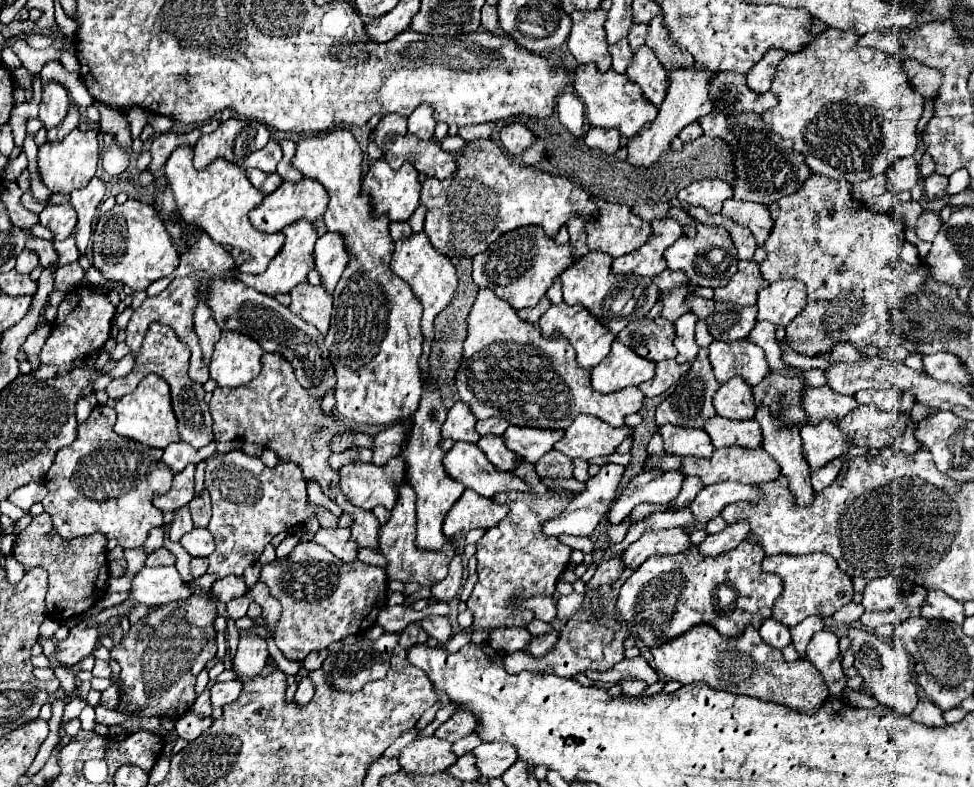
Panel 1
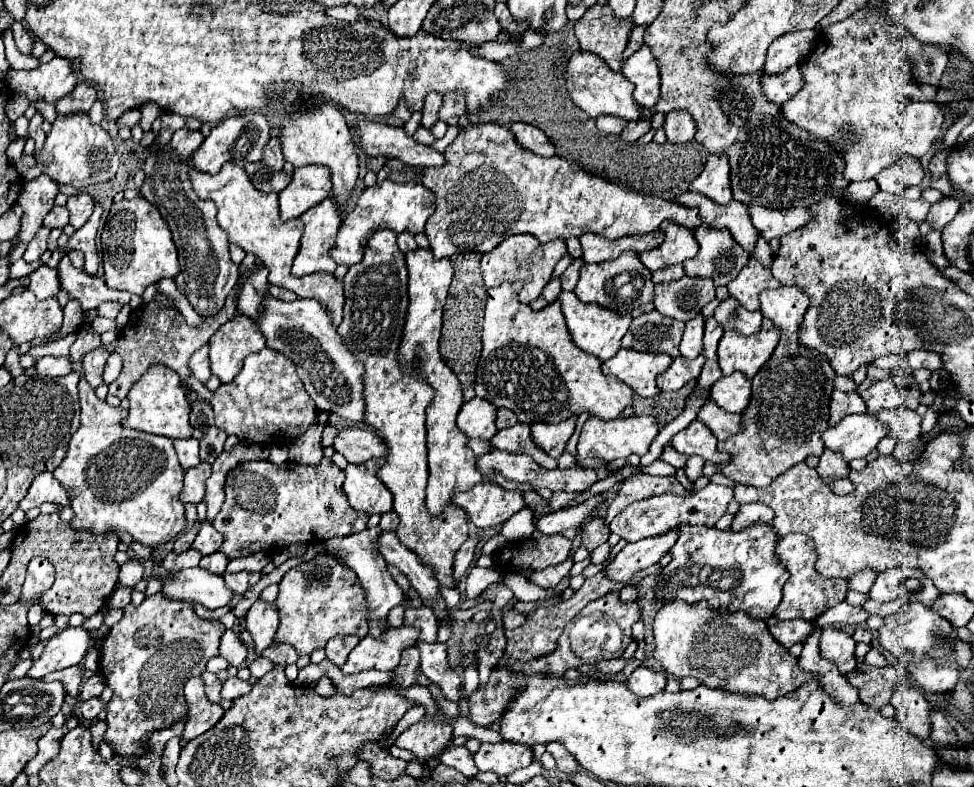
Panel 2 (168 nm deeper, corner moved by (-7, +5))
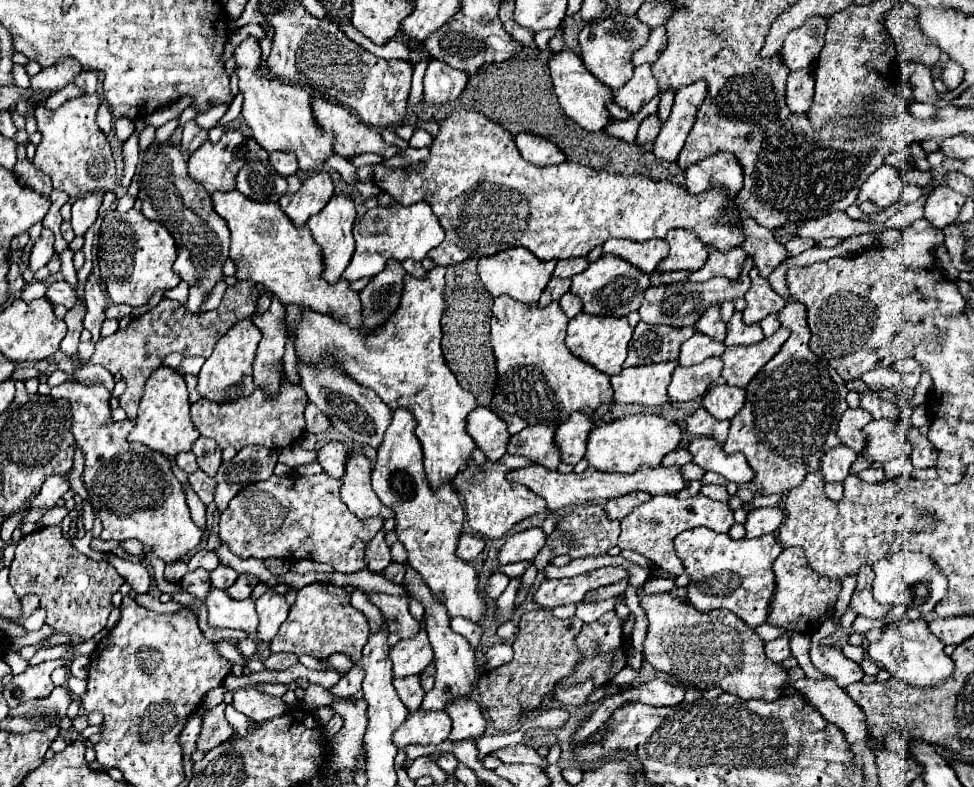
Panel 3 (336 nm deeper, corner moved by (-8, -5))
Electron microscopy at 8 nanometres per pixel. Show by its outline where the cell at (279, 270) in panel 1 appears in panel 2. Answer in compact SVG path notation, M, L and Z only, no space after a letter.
M326 197L320 205L308 209L300 219L306 227L300 251L292 265L292 275L302 277L316 271L334 273L336 263L330 257L330 249L334 247L338 225L342 225L342 213L338 205L332 197Z

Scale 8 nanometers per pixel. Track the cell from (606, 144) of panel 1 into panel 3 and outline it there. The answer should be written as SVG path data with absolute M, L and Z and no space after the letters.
M649 115L649 117L647 117L643 123L641 123L641 127L639 127L639 133L637 133L635 143L645 145L645 143L655 141L655 137L657 137L659 129L661 129L661 123L659 123L657 115Z

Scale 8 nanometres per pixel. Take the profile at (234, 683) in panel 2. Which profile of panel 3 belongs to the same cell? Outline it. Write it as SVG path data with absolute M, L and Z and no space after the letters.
M243 687L233 691L233 703L237 711L245 713L251 721L265 721L275 715L283 715L287 711L287 705L279 697L265 695L257 691L255 687Z

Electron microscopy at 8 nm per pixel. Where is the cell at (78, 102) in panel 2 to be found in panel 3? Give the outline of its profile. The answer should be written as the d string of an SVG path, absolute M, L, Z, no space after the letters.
M83 71L75 77L75 85L79 85L85 95L95 95L97 91L97 75L93 71Z

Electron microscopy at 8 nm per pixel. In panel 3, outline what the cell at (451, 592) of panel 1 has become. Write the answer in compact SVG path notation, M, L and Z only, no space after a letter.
M463 533L459 547L457 547L457 555L463 561L473 561L479 553L483 553L483 547L485 547L483 539L479 539L477 535L471 535L471 533Z

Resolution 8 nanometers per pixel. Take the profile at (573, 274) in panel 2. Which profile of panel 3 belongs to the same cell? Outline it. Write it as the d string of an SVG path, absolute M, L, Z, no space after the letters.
M571 291L569 293L565 293L561 299L559 299L559 305L561 305L561 309L563 309L563 313L571 319L571 317L575 317L583 307L581 307L581 299L577 299L577 295L571 295Z

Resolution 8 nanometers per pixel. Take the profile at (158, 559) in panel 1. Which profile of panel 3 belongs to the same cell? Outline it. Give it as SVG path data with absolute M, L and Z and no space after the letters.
M199 567L195 571L187 571L183 575L183 579L179 581L179 585L187 593L191 593L191 595L195 595L199 599L205 599L207 597L207 591L209 591L209 585L211 585L209 583L209 573L203 567Z

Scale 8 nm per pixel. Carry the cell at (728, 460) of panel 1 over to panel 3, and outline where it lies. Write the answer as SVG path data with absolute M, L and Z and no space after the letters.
M787 303L779 313L777 313L781 327L789 329L791 335L783 343L781 351L765 363L765 367L755 375L755 379L747 385L747 401L745 407L731 419L729 435L723 445L723 451L727 455L733 453L743 453L747 457L749 467L755 471L755 477L749 483L741 483L737 495L747 503L753 497L759 495L781 495L787 493L789 489L797 487L807 473L819 469L819 459L833 447L837 447L841 441L835 435L837 423L847 409L845 395L849 393L843 379L839 379L837 371L831 369L825 361L815 357L809 349L809 327L807 327L807 311L801 303Z

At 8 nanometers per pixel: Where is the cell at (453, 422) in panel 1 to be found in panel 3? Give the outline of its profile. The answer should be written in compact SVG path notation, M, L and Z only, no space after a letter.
M477 407L467 417L467 433L475 445L485 453L487 461L497 461L507 447L507 425L489 407Z

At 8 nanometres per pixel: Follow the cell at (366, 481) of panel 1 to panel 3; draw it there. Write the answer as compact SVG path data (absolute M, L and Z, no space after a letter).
M351 453L343 477L341 497L349 511L359 519L369 519L375 515L381 515L383 519L393 517L393 511L385 507L371 489L371 463L363 453Z

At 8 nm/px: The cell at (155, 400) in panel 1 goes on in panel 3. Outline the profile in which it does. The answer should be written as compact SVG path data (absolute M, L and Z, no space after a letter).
M159 367L145 383L145 391L137 411L137 425L129 433L131 441L143 443L145 447L159 451L167 457L175 457L181 451L191 451L195 439L199 439L199 431L195 429L191 415L189 415L189 397L187 385L183 375L179 375L171 367Z

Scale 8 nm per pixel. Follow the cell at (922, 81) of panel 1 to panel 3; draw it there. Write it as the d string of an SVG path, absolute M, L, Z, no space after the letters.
M895 3L891 11L885 15L885 27L895 39L899 57L907 63L925 65L935 71L939 65L941 51L935 43L927 43L919 31L919 23L915 23L915 7L909 3Z

